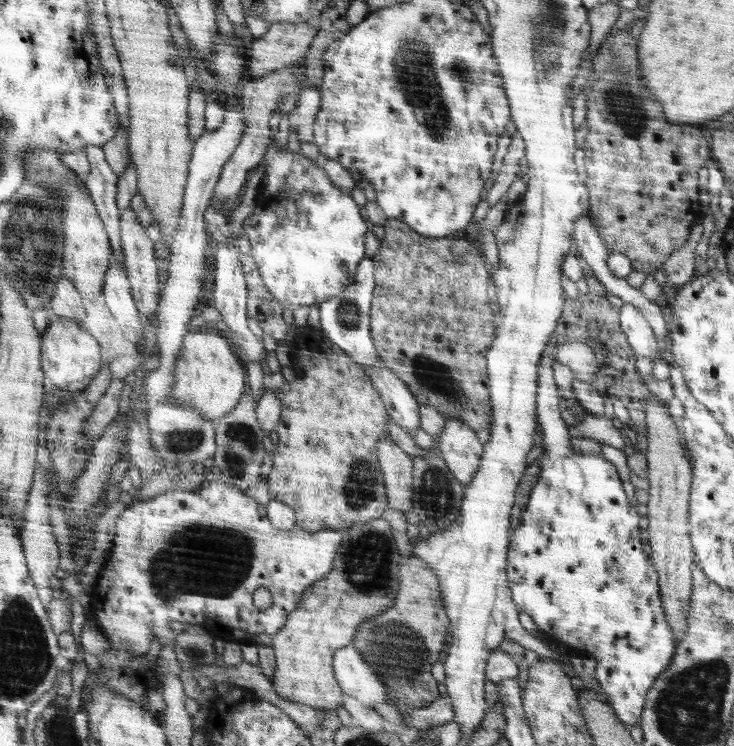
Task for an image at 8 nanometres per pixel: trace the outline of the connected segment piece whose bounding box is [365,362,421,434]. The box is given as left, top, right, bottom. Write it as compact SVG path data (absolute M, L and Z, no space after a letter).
M383 362L379 367L366 369L365 372L374 381L392 420L408 434L420 428L420 404L411 392L410 386L400 380L400 377Z

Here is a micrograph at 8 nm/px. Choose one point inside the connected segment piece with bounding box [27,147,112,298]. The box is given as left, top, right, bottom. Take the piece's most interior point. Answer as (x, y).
(88, 258)

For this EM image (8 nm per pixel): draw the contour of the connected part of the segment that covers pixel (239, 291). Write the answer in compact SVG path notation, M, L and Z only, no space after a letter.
M228 239L224 244L215 244L215 249L214 294L212 294L212 301L209 305L212 308L216 308L222 322L233 332L238 346L244 350L246 361L259 362L266 356L266 352L263 347L262 338L254 335L248 328L248 320L246 319L247 284L245 283L242 266L240 266L240 249L234 240Z

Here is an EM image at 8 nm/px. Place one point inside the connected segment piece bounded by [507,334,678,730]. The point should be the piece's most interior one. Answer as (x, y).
(576, 566)

